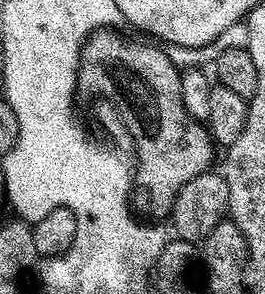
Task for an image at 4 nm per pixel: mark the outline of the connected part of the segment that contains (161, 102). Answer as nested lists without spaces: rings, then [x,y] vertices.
[[[105,27],[89,36],[80,50],[78,77],[83,84],[91,83],[99,89],[108,89],[104,85],[108,81],[122,81],[136,91],[148,127],[146,139],[140,139],[140,174],[134,179],[134,205],[141,214],[167,218],[180,192],[195,177],[213,168],[212,160],[218,149],[211,132],[186,111],[180,82],[182,73],[171,56],[163,53],[159,44],[131,41],[116,32],[120,31]]]

